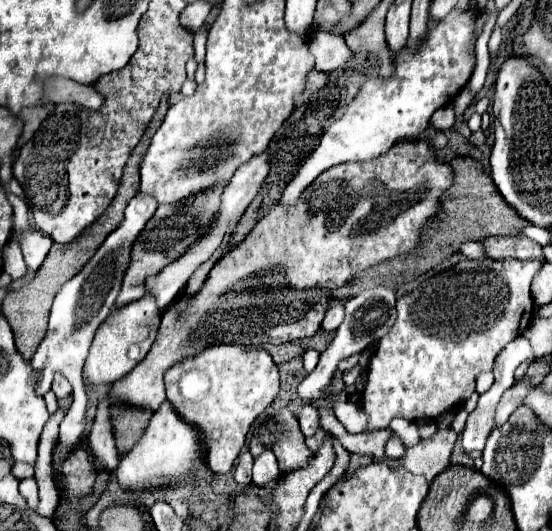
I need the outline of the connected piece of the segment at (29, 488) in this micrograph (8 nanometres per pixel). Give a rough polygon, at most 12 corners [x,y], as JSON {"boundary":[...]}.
{"boundary":[[34,478],[20,480],[22,496],[36,496],[38,504],[38,486]]}

